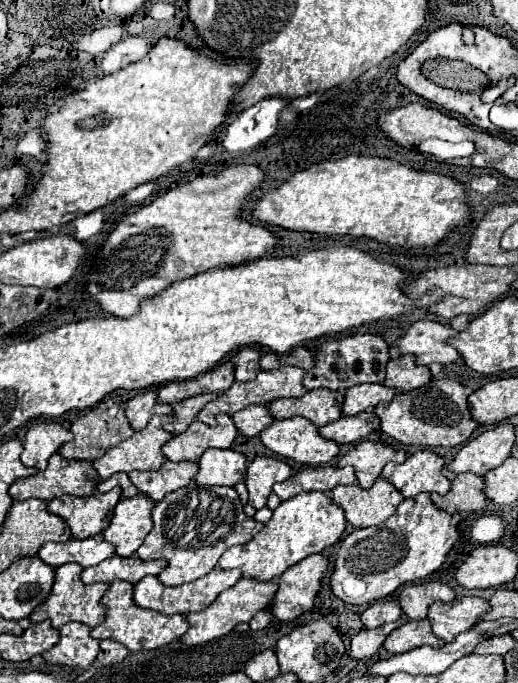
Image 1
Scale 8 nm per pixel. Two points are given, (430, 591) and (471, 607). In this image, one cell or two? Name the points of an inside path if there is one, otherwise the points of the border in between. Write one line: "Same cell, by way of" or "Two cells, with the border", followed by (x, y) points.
Two cells, with the border (427, 617), (429, 606), (433, 602), (439, 601), (449, 603), (453, 600), (456, 600), (457, 596)

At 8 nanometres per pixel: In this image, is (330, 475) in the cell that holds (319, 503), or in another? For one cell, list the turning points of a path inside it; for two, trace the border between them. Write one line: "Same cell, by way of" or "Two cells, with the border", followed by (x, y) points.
Two cells, with the border (282, 501), (289, 500), (289, 498), (293, 498), (293, 496), (296, 496), (297, 494), (299, 494), (299, 492), (321, 491), (324, 493), (328, 493)

